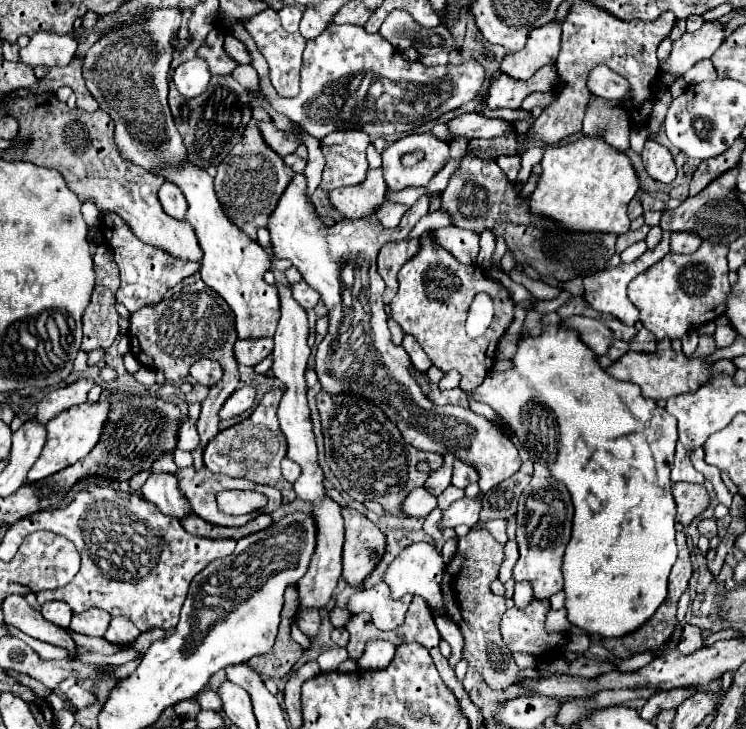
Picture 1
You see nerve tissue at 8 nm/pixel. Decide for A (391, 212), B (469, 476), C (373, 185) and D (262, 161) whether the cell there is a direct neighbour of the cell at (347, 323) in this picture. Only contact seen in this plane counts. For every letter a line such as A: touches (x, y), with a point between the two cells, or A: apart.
A: touches (398, 223)
B: touches (471, 465)
C: touches (354, 219)
D: touches (278, 200)

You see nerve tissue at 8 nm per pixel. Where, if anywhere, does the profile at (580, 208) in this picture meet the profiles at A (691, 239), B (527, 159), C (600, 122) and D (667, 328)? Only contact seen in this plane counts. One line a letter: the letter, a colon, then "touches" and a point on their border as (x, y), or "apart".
A: apart
B: touches (543, 154)
C: touches (604, 140)
D: apart

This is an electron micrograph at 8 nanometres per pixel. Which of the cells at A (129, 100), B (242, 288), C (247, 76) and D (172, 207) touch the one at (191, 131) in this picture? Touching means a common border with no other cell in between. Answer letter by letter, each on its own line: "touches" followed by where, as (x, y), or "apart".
A: touches (180, 136)
B: touches (197, 166)
C: touches (240, 83)
D: apart

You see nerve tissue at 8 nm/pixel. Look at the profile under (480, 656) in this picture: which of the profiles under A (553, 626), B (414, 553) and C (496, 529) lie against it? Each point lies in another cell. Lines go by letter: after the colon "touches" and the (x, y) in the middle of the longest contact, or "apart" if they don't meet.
A: apart
B: touches (441, 589)
C: touches (489, 533)

